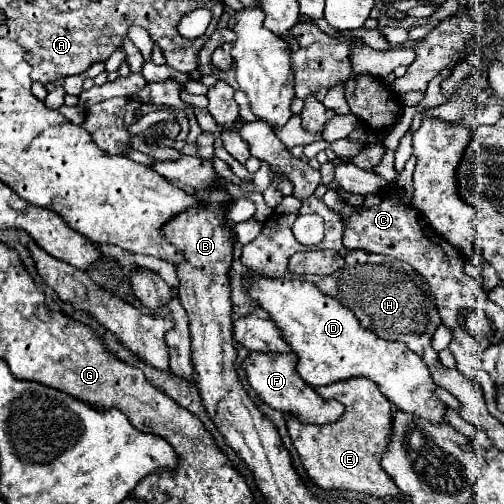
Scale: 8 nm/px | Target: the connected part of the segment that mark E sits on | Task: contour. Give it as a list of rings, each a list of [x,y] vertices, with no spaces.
[[[352,377],[340,383],[318,387],[316,393],[322,395],[322,399],[340,401],[344,405],[344,413],[336,423],[328,425],[304,423],[296,415],[286,417],[288,433],[300,453],[300,461],[306,467],[310,479],[322,489],[364,491],[384,501],[392,497],[408,499],[380,467],[380,459],[388,447],[388,435],[392,427],[392,405],[388,403],[388,399],[384,399],[384,395],[380,395],[376,383],[364,377]]]

